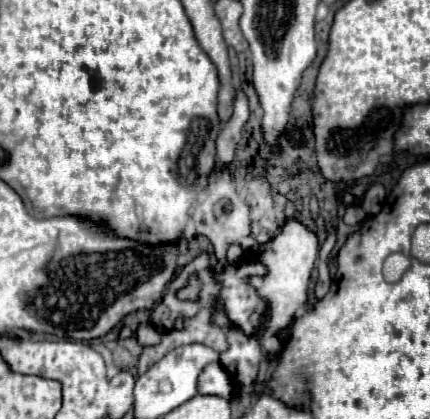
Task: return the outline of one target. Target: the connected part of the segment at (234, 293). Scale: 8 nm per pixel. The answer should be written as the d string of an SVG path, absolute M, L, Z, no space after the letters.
M236 266L228 268L216 278L222 282L222 308L226 310L230 322L240 328L244 334L252 336L260 326L260 316L266 312L266 306L256 298L256 290L246 284L246 276L258 274L264 276L264 266Z

